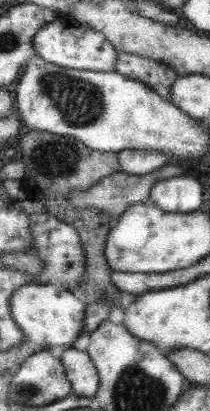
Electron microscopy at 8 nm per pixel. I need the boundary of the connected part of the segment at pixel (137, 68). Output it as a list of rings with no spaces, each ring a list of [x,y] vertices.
[[[118,51],[116,72],[130,79],[136,79],[151,87],[162,98],[170,98],[170,90],[176,78],[182,76],[170,65],[136,54]]]

